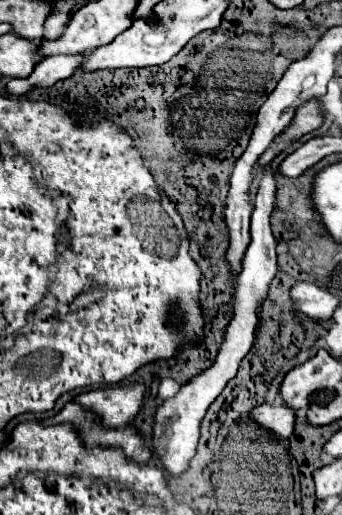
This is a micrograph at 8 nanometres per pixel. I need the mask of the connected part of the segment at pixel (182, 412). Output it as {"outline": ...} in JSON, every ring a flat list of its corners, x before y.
{"outline":[[270,170,264,172,260,180,260,190,254,202,254,212,252,212,252,224,250,224,250,236,252,242,246,250,244,256,244,268,236,278,236,290,234,290,234,300,232,300,232,318,228,326,224,328,222,344,218,348,218,354,214,362,200,370,196,376,192,376,182,388,178,390,176,396,164,400,154,414,154,424,152,424,152,448,154,456,164,464,164,470,172,476,178,478,188,470,188,464,196,452,196,444,200,438,200,422,208,410,208,406,214,402,214,398,224,390,226,382,236,376,240,360,248,354,248,350,254,344,254,330,258,324,258,310,260,304,266,300,270,282,278,272,276,266,276,238,270,228,270,214,274,210,274,192,276,192,276,182]]}

